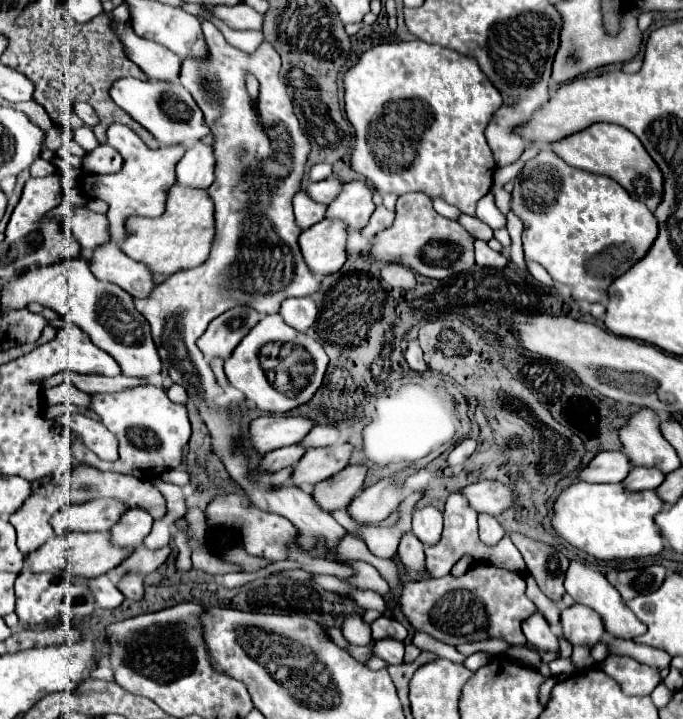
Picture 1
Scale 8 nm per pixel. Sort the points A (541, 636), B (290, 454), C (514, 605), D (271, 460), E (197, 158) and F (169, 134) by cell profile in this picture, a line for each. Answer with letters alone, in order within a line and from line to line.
A
B D
C
E
F

